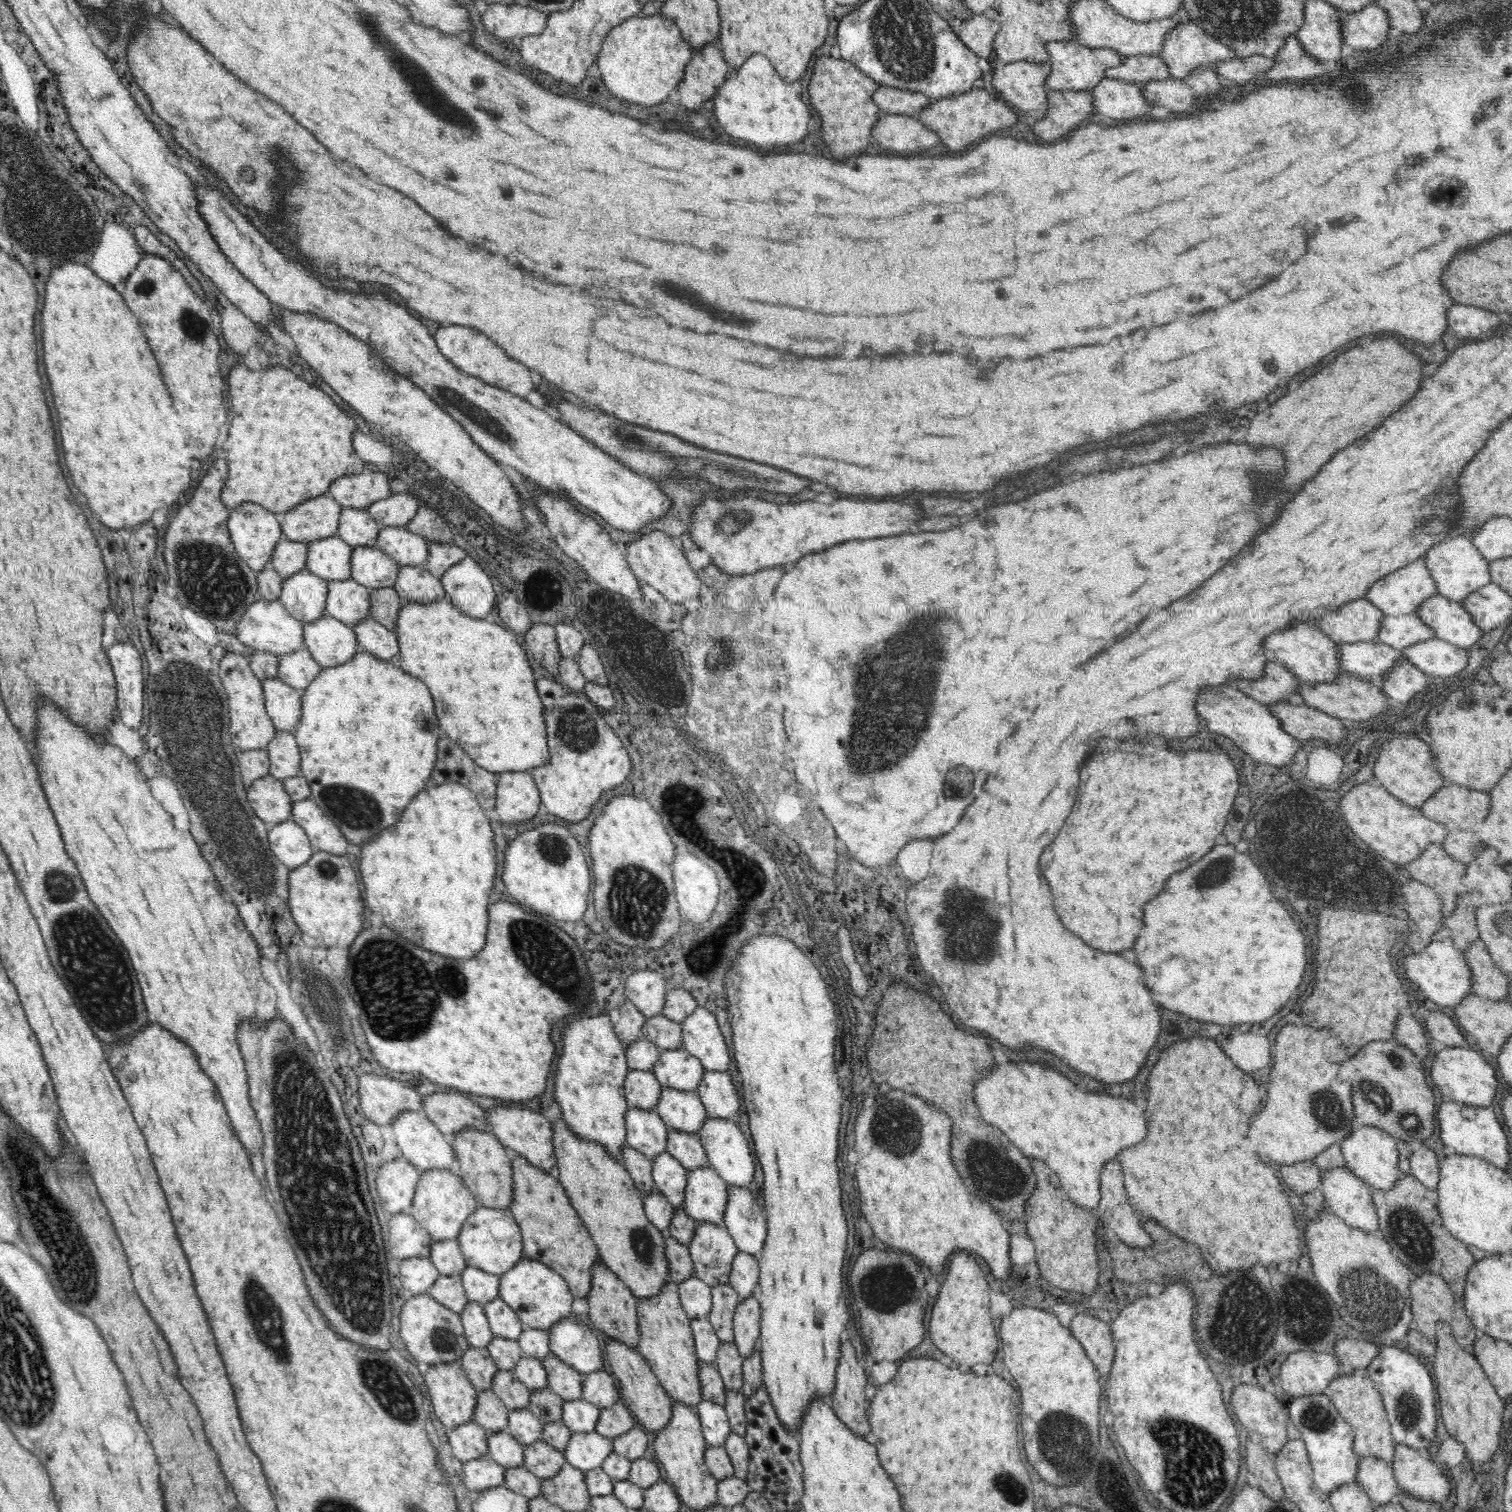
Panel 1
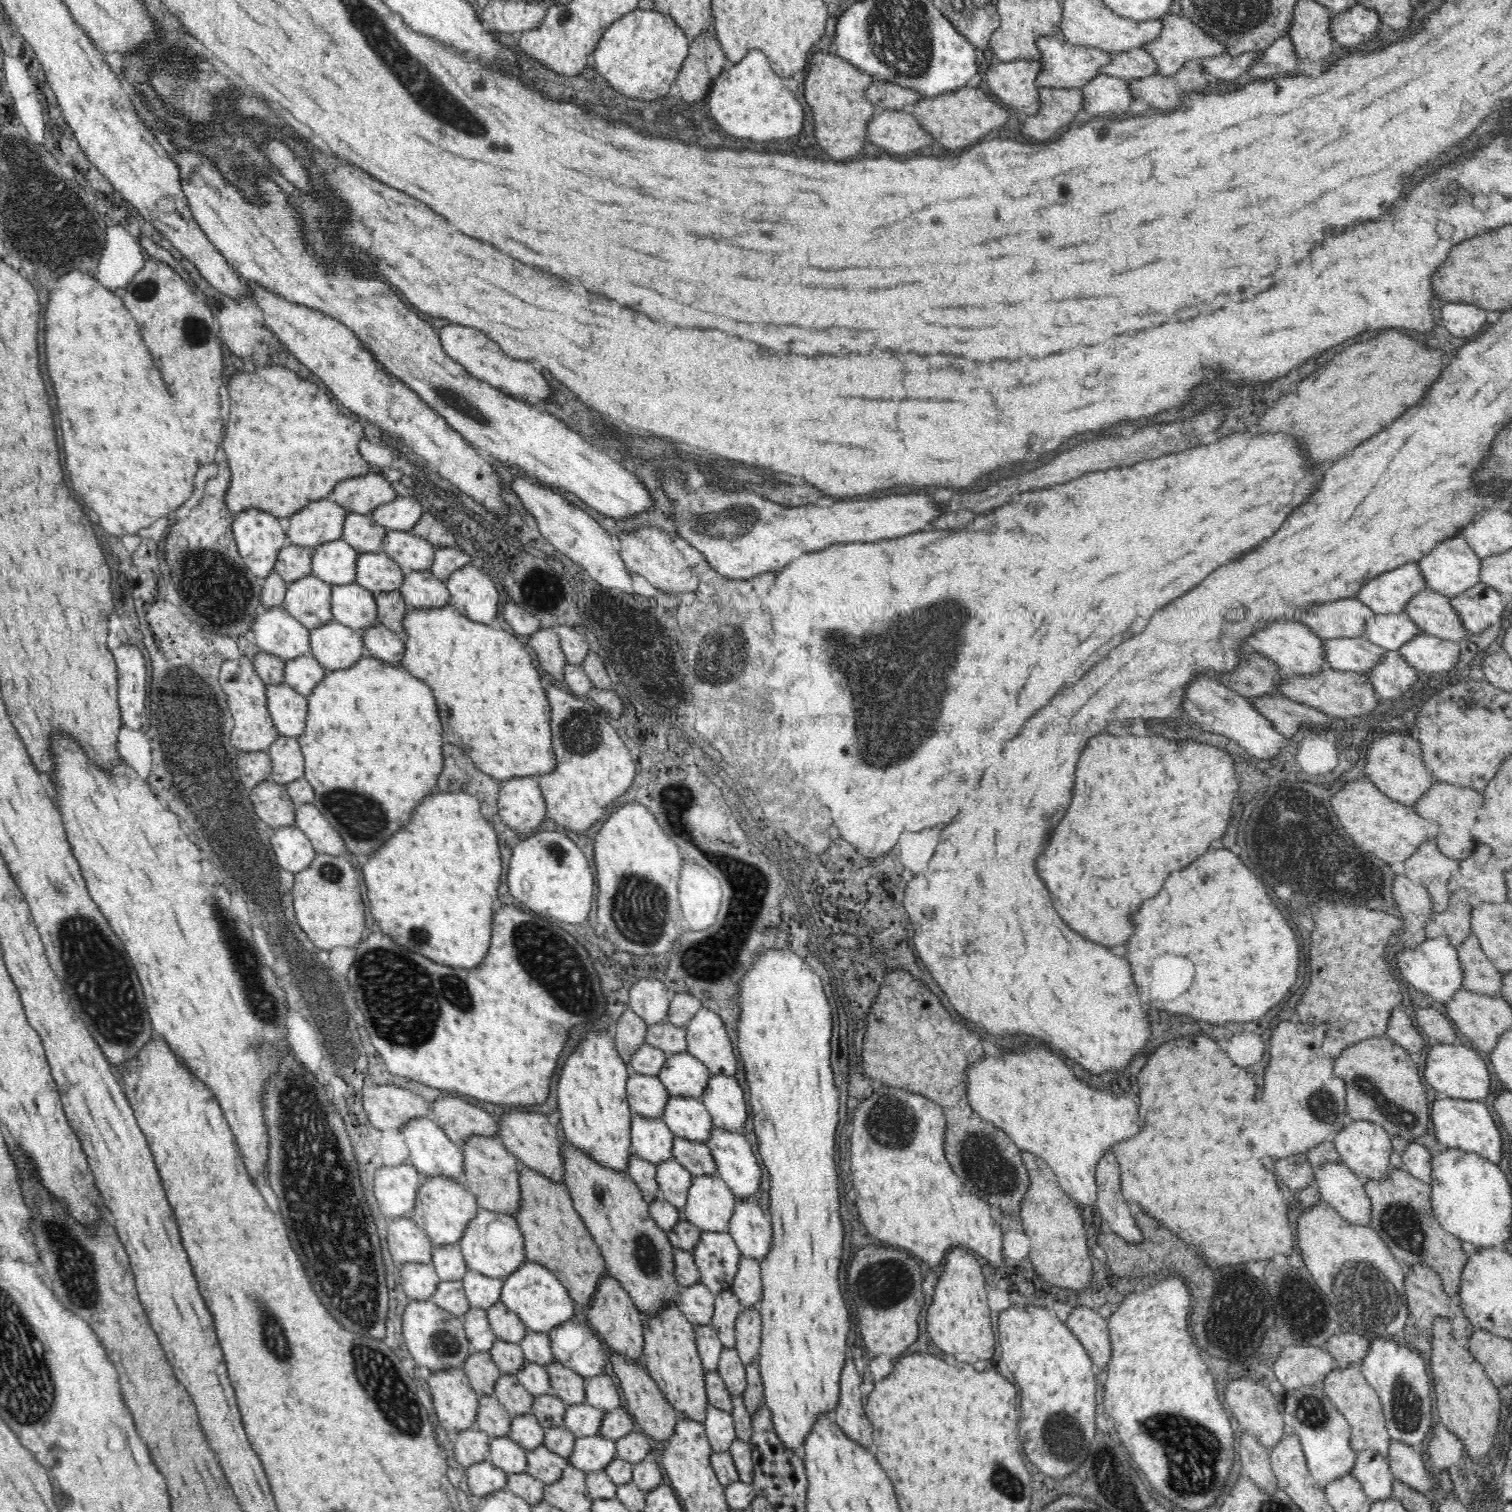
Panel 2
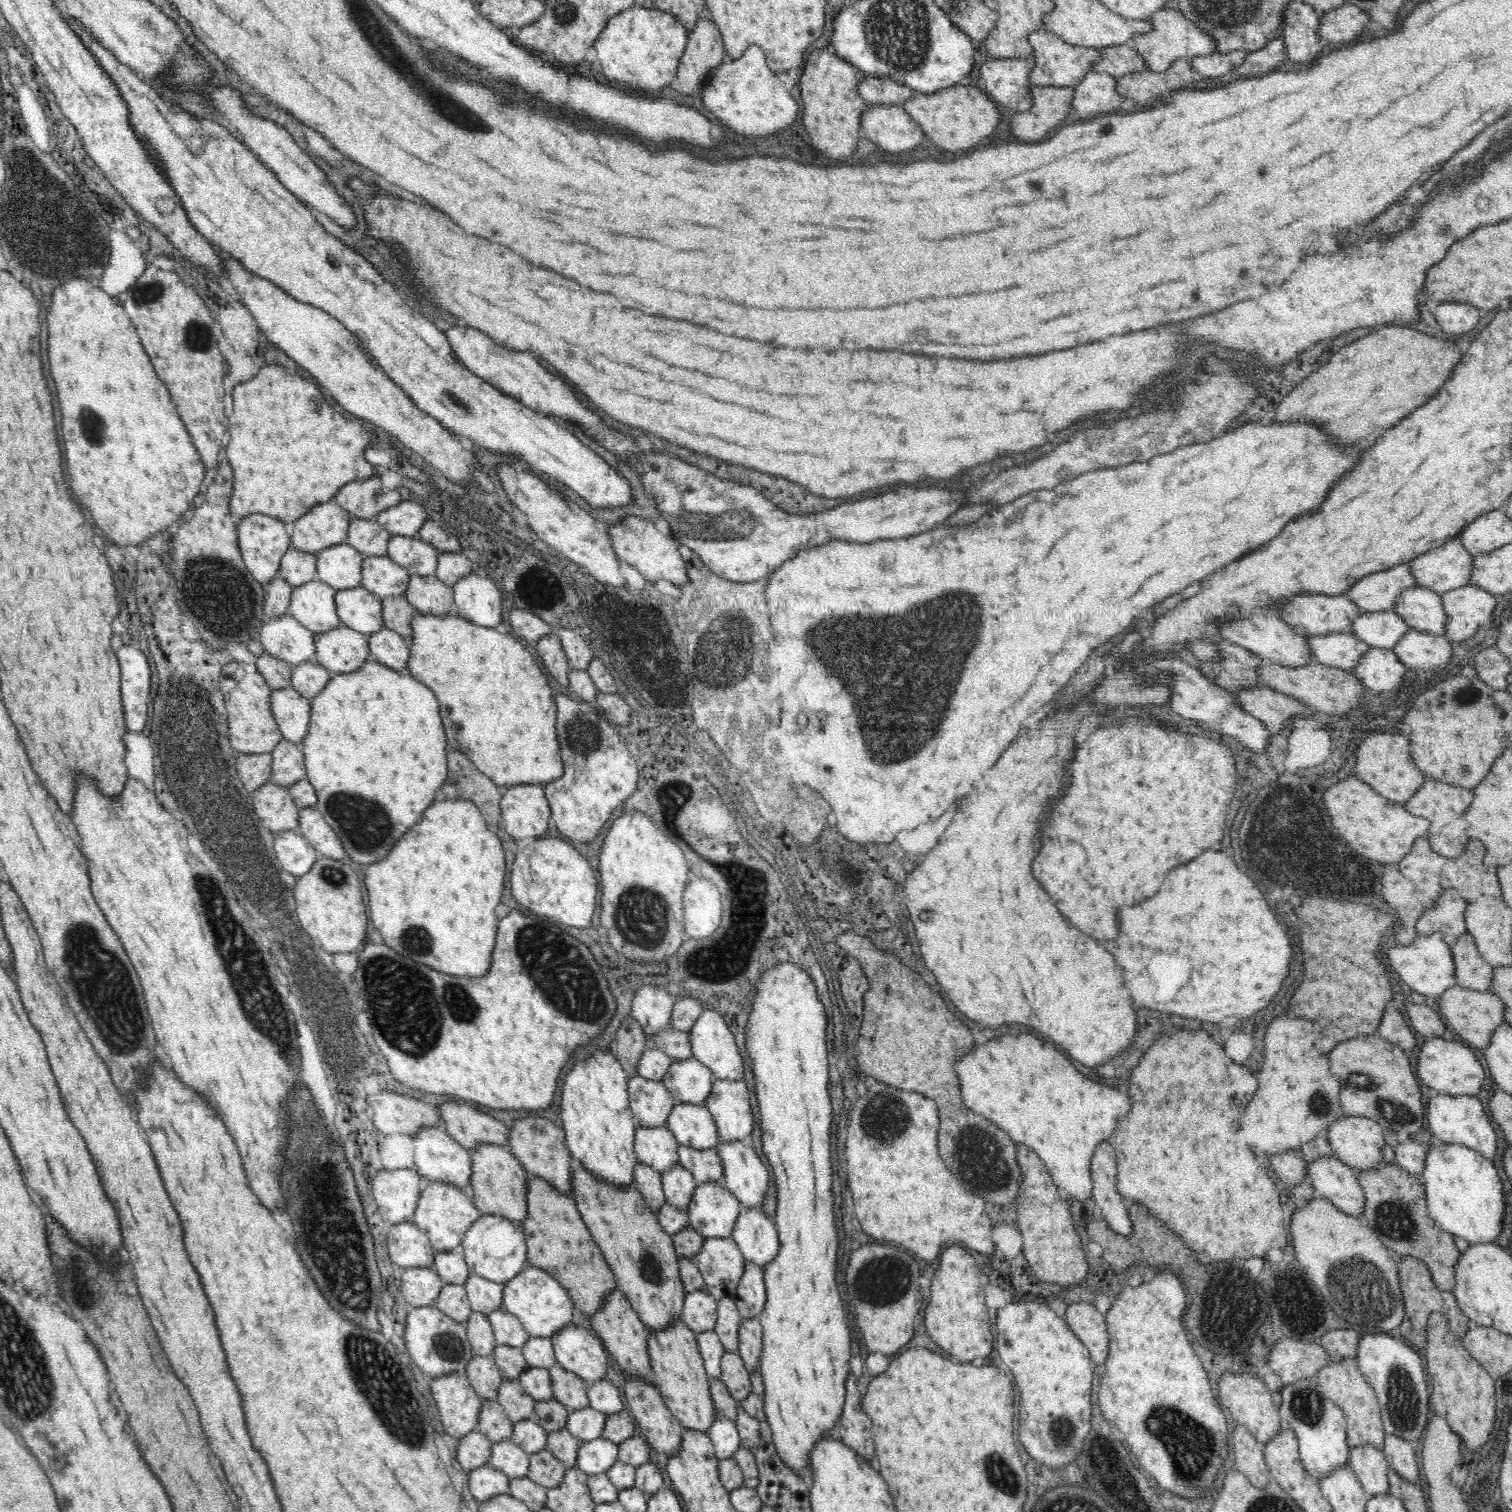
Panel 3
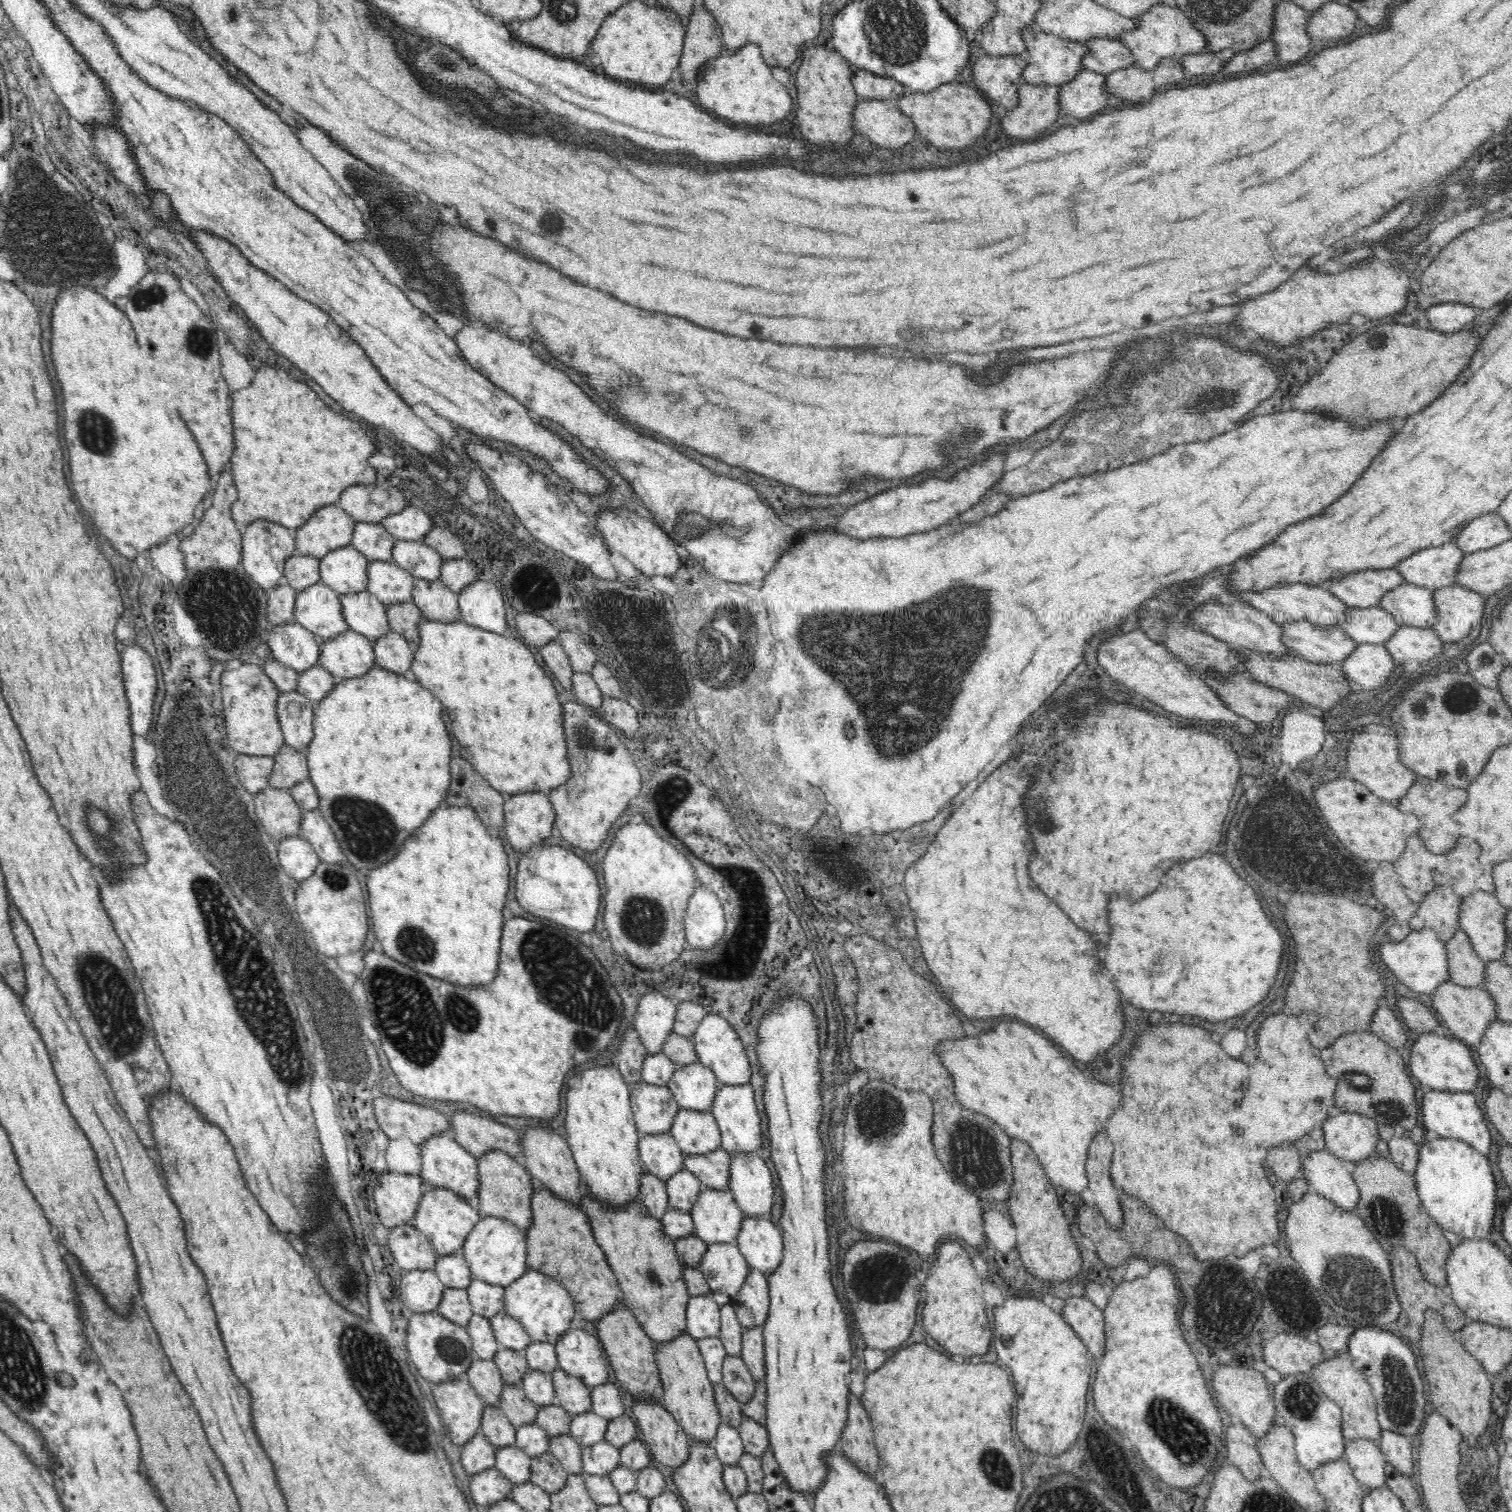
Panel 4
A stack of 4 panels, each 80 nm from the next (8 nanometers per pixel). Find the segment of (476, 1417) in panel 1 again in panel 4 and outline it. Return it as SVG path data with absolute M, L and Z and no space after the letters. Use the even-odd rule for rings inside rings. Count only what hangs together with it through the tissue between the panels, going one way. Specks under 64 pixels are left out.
M484 1406L479 1432L495 1447L515 1442L516 1427L508 1420L500 1406Z

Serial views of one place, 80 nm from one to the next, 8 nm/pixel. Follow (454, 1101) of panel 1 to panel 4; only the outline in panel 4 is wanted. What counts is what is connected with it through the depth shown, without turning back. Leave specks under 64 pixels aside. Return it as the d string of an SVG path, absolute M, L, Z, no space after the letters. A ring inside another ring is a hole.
M454 1112L449 1120L449 1132L467 1152L474 1157L489 1151L500 1150L510 1157L522 1159L519 1146L521 1134L512 1128L490 1118L470 1112Z

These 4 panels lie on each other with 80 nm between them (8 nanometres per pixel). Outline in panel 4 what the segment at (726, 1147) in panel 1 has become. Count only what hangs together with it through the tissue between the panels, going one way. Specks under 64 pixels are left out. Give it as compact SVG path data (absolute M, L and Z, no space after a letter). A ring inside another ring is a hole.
M729 1153L729 1191L743 1216L768 1217L772 1210L774 1182L770 1168L756 1153Z

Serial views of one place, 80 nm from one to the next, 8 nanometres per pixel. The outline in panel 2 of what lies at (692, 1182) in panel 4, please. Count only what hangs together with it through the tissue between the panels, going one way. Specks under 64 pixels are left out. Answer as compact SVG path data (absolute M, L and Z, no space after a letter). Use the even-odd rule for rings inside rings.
M670 1157L656 1164L656 1177L661 1197L682 1211L693 1175Z

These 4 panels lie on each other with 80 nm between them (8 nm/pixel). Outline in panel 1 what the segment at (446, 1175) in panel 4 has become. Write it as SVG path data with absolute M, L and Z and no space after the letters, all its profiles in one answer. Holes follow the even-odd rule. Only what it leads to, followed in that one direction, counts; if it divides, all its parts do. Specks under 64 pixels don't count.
M422 1109L418 1111L401 1111L394 1116L390 1122L396 1134L396 1142L404 1154L414 1166L421 1170L432 1170L436 1168L446 1168L455 1170L455 1153L449 1139L440 1133L440 1130L425 1116Z

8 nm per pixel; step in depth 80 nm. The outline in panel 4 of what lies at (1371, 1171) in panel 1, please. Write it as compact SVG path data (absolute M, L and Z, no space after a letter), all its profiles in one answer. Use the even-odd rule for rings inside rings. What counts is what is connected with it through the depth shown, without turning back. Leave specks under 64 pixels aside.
M1338 1112L1322 1124L1325 1149L1353 1165L1376 1154L1380 1140L1379 1125L1358 1113Z

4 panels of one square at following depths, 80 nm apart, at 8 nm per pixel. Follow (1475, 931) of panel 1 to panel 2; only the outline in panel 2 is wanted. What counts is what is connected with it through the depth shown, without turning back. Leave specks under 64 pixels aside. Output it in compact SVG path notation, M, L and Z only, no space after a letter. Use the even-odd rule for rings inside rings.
M1460 890L1450 900L1450 908L1446 912L1431 918L1426 925L1425 932L1428 939L1445 936L1450 944L1459 947L1464 939L1473 934L1470 930L1470 911L1472 905L1466 904L1466 894Z

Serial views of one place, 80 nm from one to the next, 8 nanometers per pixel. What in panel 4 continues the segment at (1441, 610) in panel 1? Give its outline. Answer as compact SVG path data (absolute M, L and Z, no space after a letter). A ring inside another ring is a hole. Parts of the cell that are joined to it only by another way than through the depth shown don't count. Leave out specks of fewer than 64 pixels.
M1404 583L1387 592L1379 606L1404 626L1432 630L1438 620L1433 591L1412 583Z

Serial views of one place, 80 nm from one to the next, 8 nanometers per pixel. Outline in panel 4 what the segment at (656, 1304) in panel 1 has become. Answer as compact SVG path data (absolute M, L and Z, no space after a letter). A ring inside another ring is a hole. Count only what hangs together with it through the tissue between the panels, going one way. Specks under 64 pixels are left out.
M683 1329L682 1334L678 1334L674 1340L654 1341L653 1346L656 1366L660 1373L659 1395L663 1406L672 1413L689 1438L712 1443L716 1436L716 1428L722 1420L712 1390L713 1382L707 1375L696 1339Z

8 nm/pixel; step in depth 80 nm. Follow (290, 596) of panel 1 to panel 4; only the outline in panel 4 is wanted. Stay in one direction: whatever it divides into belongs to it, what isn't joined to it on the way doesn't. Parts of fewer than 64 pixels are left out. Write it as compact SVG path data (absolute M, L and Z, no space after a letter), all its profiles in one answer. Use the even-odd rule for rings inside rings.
M321 580L297 591L293 616L321 643L349 629L342 616L340 595Z

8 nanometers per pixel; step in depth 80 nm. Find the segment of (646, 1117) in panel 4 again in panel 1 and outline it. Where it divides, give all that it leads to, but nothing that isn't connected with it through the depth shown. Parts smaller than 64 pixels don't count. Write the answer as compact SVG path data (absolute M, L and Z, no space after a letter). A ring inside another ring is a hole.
M629 1069L623 1087L627 1107L652 1111L656 1109L656 1100L660 1098L663 1088L651 1070L634 1069Z

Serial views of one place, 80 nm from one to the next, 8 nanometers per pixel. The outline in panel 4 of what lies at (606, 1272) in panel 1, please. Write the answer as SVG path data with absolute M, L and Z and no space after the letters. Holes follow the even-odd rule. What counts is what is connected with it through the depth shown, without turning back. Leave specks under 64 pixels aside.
M625 1302L616 1304L614 1310L598 1318L592 1326L594 1326L593 1332L600 1339L603 1349L610 1358L611 1373L615 1374L614 1378L619 1381L619 1384L634 1397L662 1400L659 1395L660 1373L654 1358L653 1340L646 1334L627 1304Z

